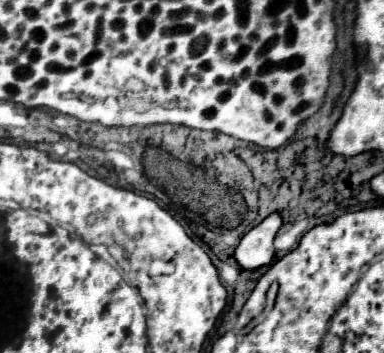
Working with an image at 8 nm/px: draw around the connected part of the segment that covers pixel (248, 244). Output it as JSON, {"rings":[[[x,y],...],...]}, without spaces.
{"rings":[[[273,212],[241,238],[241,244],[235,250],[235,260],[241,264],[241,268],[255,270],[267,266],[273,260],[275,256],[273,240],[281,224],[283,224],[281,214]]]}

